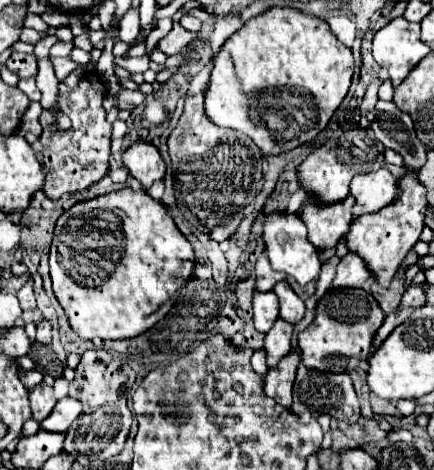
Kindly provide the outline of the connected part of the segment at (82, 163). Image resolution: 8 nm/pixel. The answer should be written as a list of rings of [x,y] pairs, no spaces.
[[[82,78],[80,84],[68,92],[60,92],[60,110],[72,118],[70,130],[56,130],[46,128],[42,130],[40,144],[42,144],[42,162],[46,168],[46,182],[44,194],[48,198],[60,198],[66,192],[80,192],[86,186],[98,182],[108,172],[110,160],[110,134],[112,126],[106,120],[106,112],[102,108],[102,100],[106,98],[106,84],[102,78]]]

